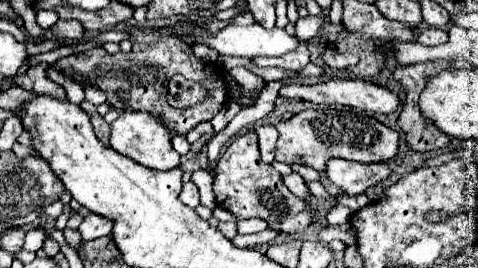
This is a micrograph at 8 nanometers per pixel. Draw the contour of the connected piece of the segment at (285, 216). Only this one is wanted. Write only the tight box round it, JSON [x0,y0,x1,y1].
[213,132,315,236]

